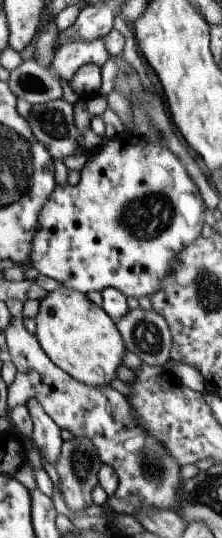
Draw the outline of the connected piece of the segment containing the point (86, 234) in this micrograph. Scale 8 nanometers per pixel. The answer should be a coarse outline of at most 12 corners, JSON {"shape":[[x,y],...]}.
{"shape":[[99,140],[55,183],[27,267],[158,290],[206,207],[168,149]]}

